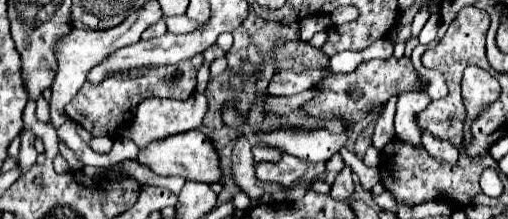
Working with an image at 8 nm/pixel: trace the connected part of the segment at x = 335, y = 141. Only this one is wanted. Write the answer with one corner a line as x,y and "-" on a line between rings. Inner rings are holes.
274,131
274,133
256,133
256,137
272,147
278,147
284,153
290,153
308,161
328,161
338,153
346,141
348,131
332,135
328,131

